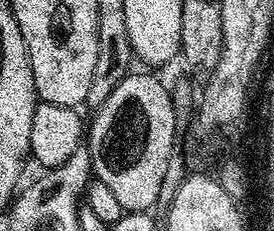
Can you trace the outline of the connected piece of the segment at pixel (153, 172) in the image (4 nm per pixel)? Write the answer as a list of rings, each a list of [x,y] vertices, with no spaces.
[[[132,73],[125,76],[105,97],[105,101],[99,107],[94,108],[92,119],[85,131],[85,146],[91,154],[91,170],[94,178],[105,181],[109,190],[121,201],[124,212],[145,211],[150,212],[151,206],[159,203],[161,193],[161,181],[165,181],[165,165],[169,165],[169,157],[176,150],[175,106],[171,100],[172,92],[159,79],[151,75],[138,75]]]

